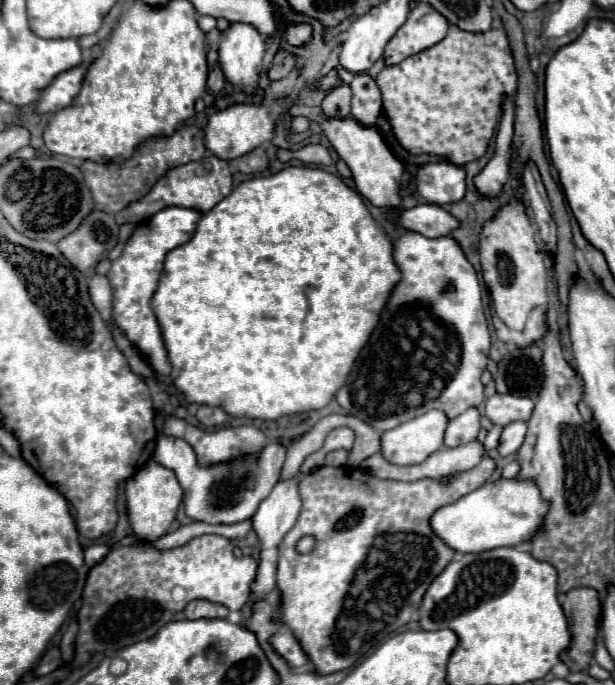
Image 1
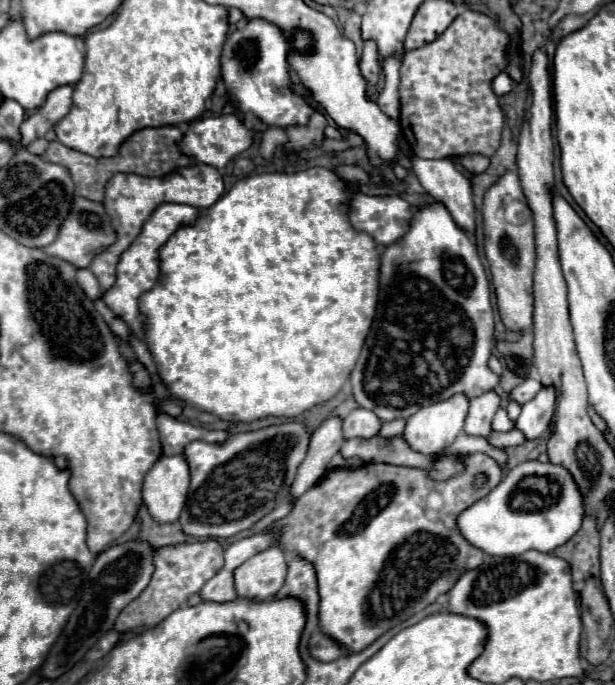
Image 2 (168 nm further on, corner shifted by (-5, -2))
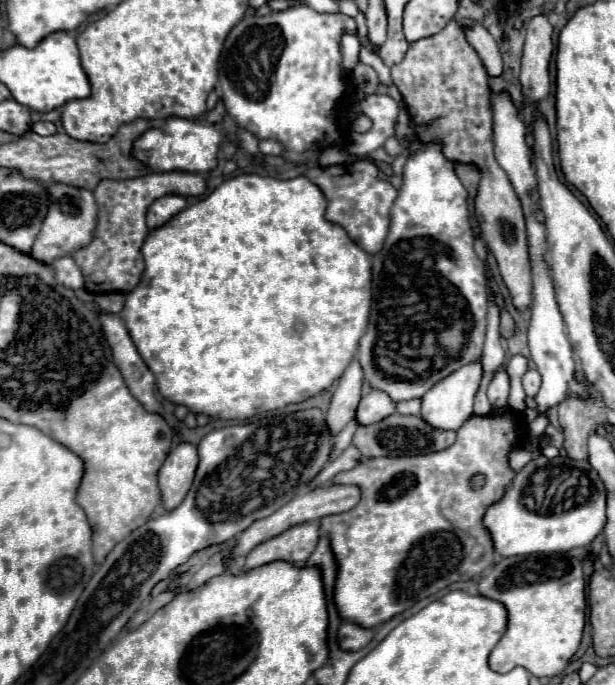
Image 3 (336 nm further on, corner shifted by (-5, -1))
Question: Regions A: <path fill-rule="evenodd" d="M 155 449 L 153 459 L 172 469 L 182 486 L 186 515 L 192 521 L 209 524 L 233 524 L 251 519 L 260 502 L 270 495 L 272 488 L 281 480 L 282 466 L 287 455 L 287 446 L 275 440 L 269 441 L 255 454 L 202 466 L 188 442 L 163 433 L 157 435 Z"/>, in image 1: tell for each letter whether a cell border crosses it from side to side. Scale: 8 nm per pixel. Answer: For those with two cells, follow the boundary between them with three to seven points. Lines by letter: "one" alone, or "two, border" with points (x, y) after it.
A: one

